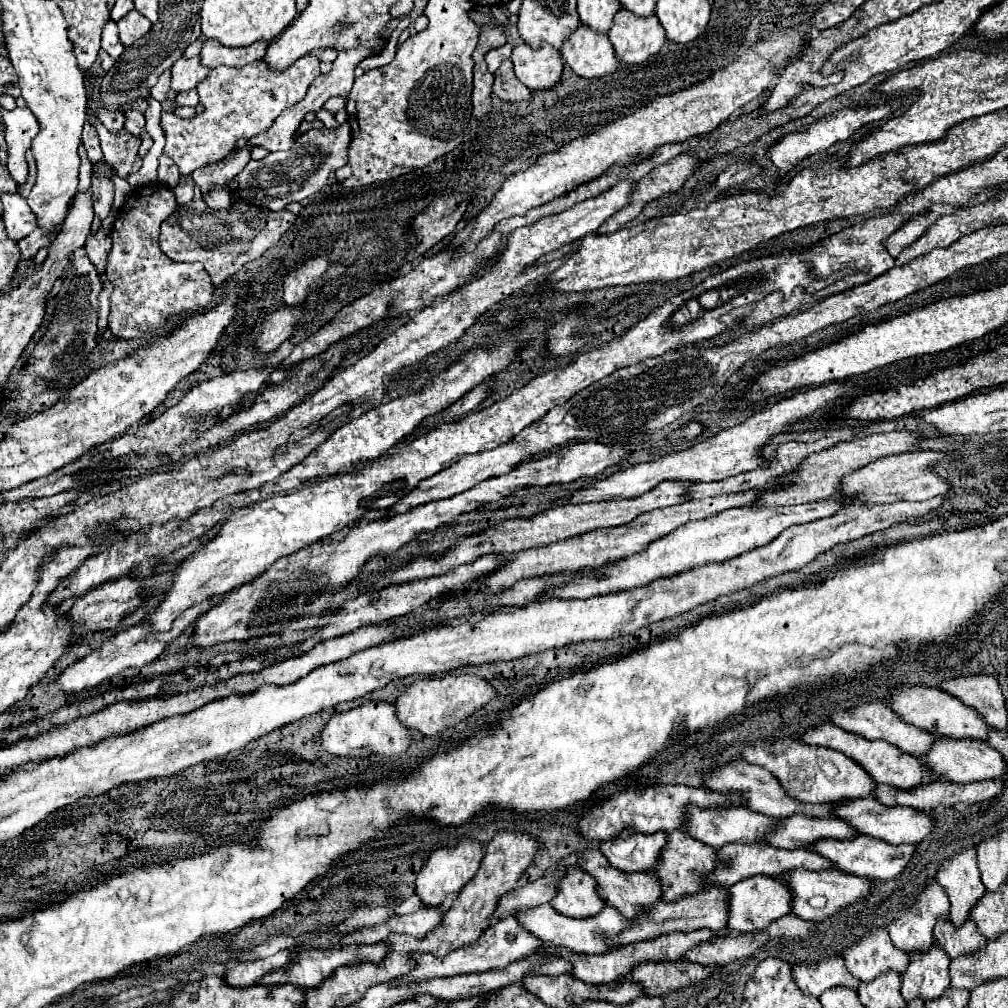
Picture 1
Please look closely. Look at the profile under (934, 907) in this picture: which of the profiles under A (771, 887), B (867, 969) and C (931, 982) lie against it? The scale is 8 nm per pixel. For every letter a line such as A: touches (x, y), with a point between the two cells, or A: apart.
A: apart
B: touches (893, 943)
C: touches (921, 949)

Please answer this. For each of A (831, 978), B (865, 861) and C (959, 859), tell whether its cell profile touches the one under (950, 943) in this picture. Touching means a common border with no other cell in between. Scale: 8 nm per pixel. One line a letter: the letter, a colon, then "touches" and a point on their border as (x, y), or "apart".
A: apart
B: apart
C: touches (956, 924)

